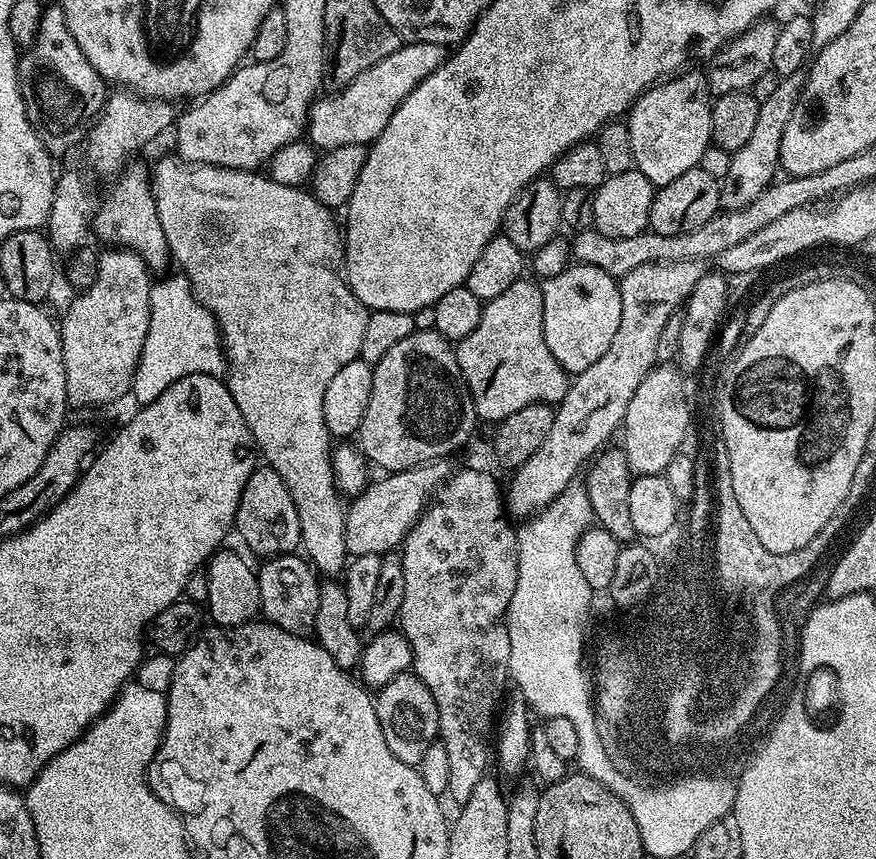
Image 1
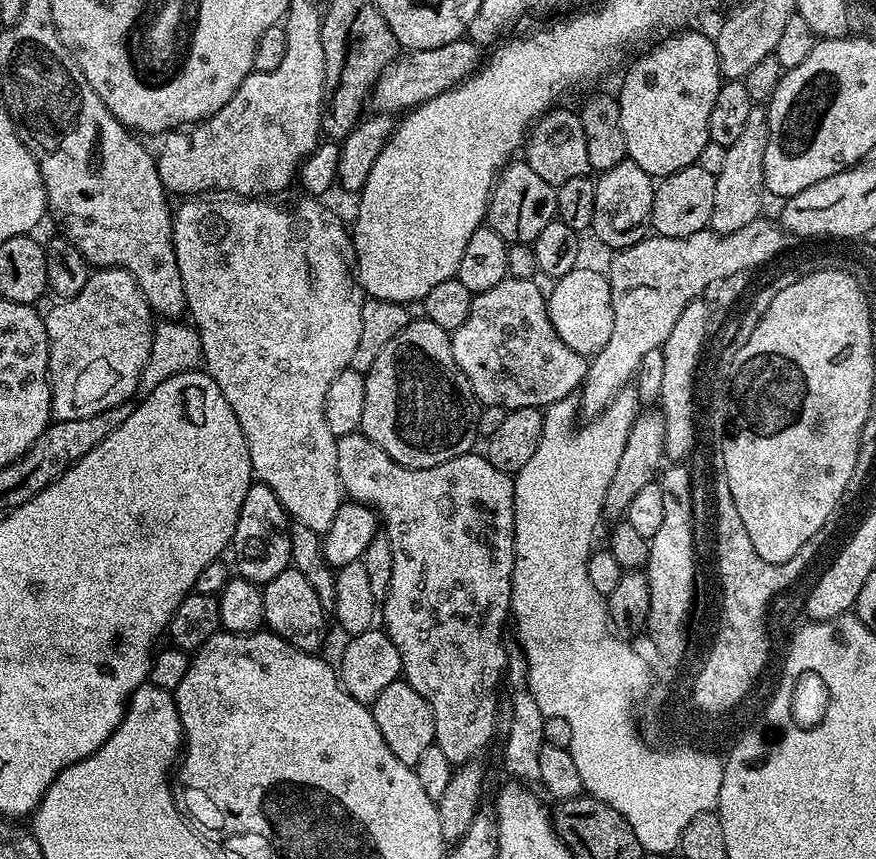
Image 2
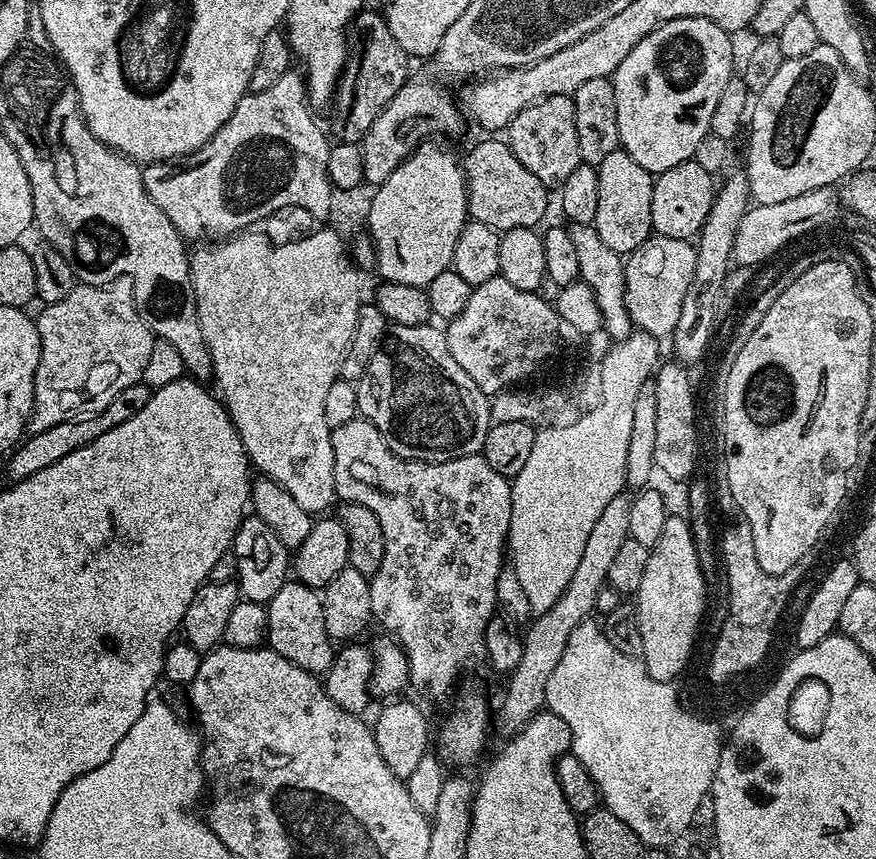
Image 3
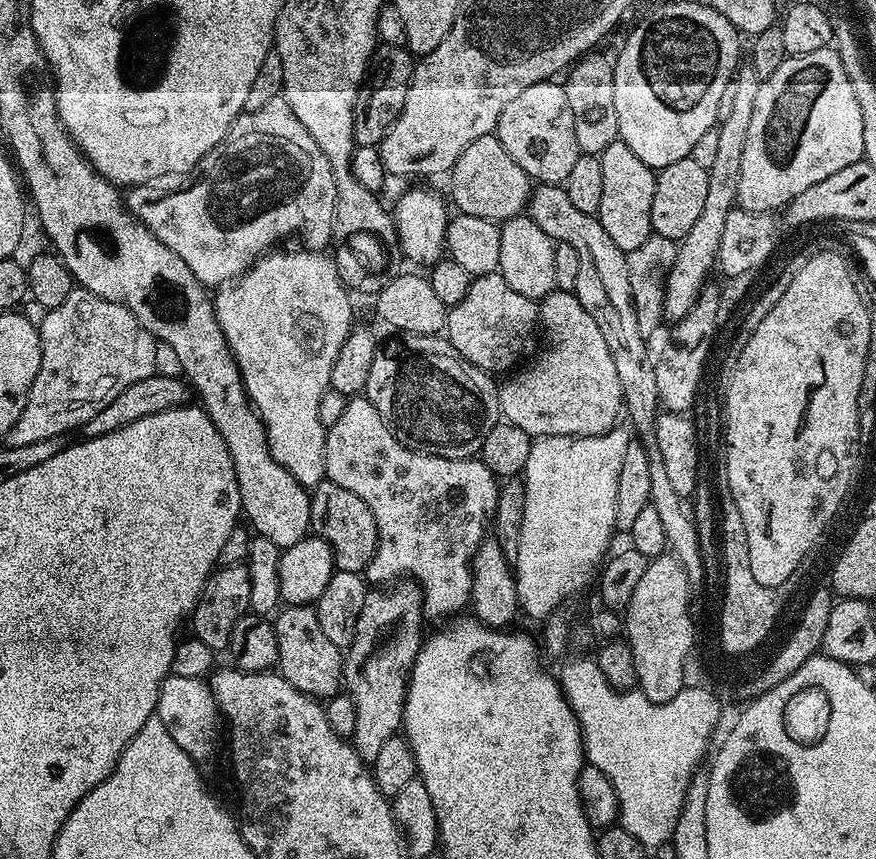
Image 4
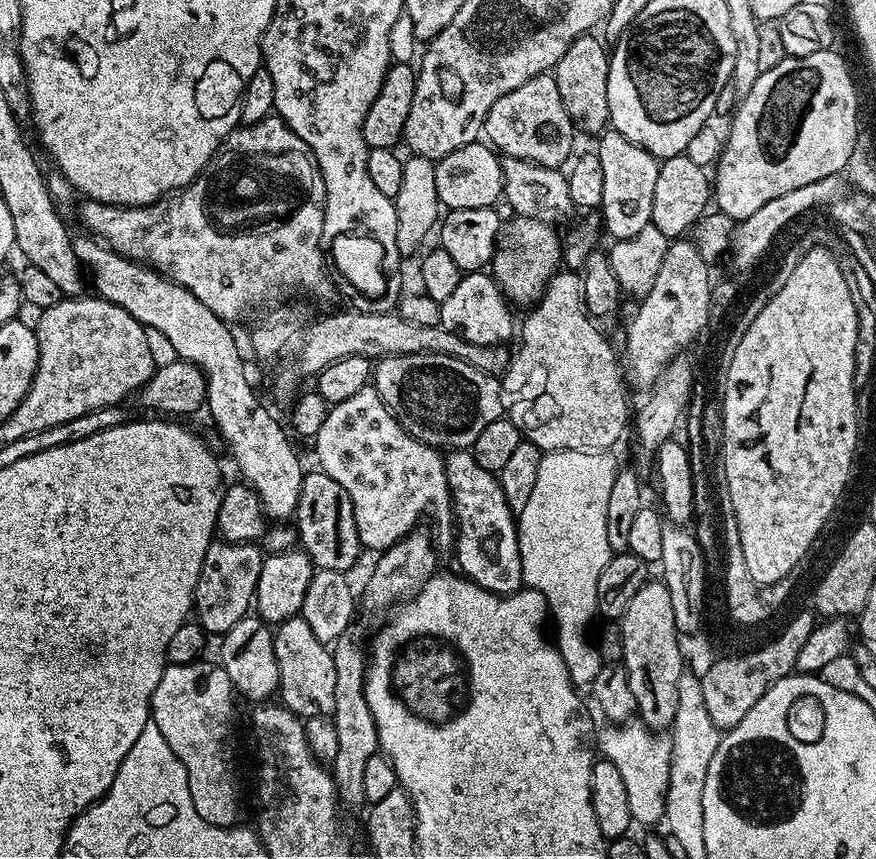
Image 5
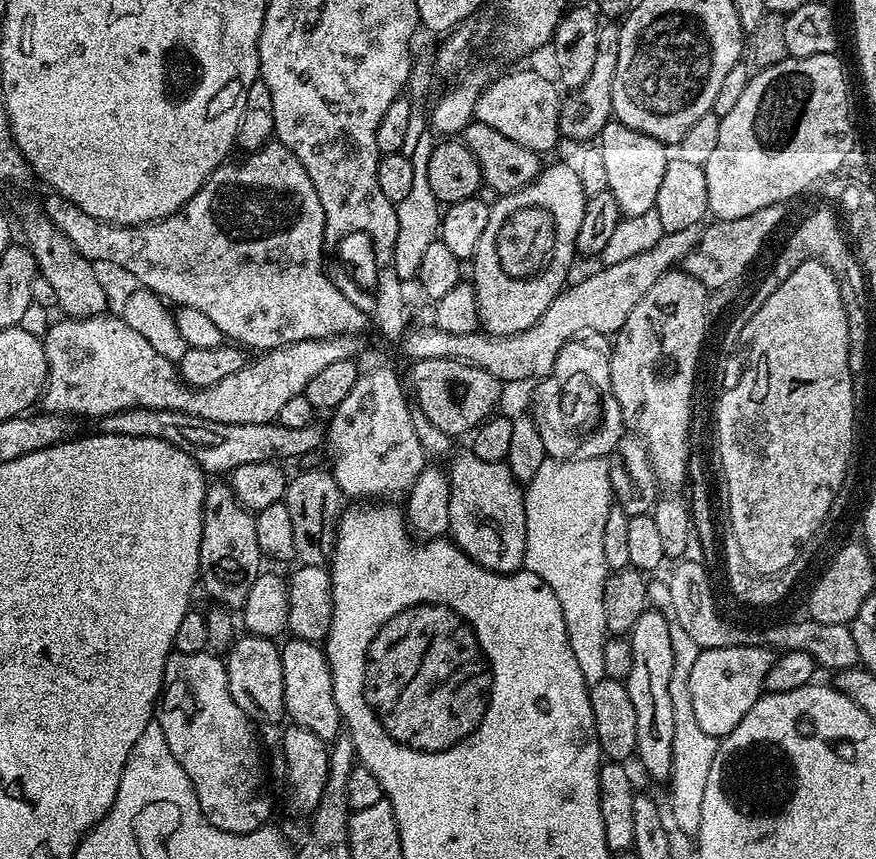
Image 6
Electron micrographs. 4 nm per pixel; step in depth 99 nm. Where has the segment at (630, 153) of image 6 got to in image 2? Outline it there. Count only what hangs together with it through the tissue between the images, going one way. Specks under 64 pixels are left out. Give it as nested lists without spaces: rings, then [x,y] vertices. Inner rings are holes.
[[[625,158],[618,166],[599,173],[595,177],[594,214],[590,227],[591,234],[597,236],[611,250],[629,248],[649,235],[652,226],[652,203],[656,193],[653,177],[642,166]]]

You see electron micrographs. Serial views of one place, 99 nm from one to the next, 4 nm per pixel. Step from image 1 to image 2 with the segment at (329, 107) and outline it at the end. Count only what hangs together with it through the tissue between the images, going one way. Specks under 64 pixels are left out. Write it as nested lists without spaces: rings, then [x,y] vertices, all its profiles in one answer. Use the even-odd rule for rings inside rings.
[[[461,38],[446,46],[434,46],[434,50],[409,51],[401,55],[372,87],[371,107],[376,107],[373,109],[380,114],[402,114],[417,108],[430,98],[438,98],[438,94],[450,90],[455,84],[461,84],[479,69],[482,55],[478,51],[480,50],[471,39]]]

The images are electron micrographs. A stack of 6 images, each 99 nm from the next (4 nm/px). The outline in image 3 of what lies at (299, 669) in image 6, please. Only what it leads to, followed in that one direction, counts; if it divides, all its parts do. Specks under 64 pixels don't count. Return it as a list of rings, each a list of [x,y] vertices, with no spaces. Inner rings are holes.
[[[285,582],[282,590],[274,594],[267,604],[268,634],[267,647],[273,648],[282,658],[294,662],[302,670],[323,674],[332,665],[334,641],[326,634],[326,618],[322,618],[321,593],[315,588],[299,582]]]

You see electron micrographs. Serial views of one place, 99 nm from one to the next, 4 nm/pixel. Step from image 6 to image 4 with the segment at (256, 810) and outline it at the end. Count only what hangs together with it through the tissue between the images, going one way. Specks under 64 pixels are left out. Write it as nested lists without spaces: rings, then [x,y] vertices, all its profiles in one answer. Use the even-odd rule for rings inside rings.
[[[169,675],[160,686],[160,700],[156,703],[155,715],[164,723],[166,730],[170,730],[170,738],[174,738],[174,742],[186,750],[191,760],[203,762],[215,754],[222,717],[211,687],[203,679]]]

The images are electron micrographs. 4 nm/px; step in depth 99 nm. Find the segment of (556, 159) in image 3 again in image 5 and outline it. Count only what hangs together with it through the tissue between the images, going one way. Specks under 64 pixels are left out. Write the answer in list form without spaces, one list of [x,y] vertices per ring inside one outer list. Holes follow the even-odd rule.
[[[555,75],[535,76],[518,90],[502,94],[490,114],[486,114],[482,136],[497,153],[534,162],[538,166],[563,169],[573,159],[572,132],[574,125],[566,106],[562,106],[562,94],[558,94],[558,82]]]

